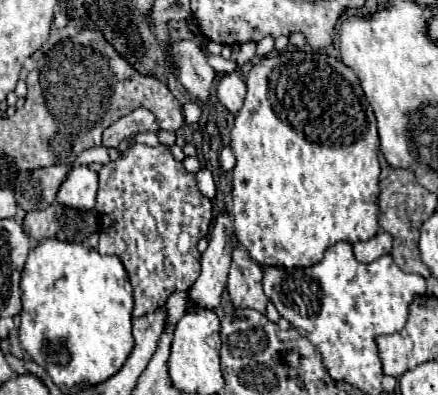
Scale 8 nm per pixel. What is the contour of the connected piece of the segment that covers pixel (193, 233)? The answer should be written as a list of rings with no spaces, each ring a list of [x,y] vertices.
[[[135,143],[129,147],[129,153],[123,159],[103,165],[103,169],[99,171],[99,193],[95,209],[99,211],[101,221],[101,241],[97,251],[103,255],[117,255],[123,261],[133,285],[133,317],[141,317],[143,313],[155,311],[159,305],[165,305],[167,297],[175,291],[191,289],[201,273],[201,253],[197,251],[197,241],[207,237],[209,233],[213,207],[211,201],[201,195],[195,175],[189,173],[183,163],[173,159],[167,145],[147,147]]]

